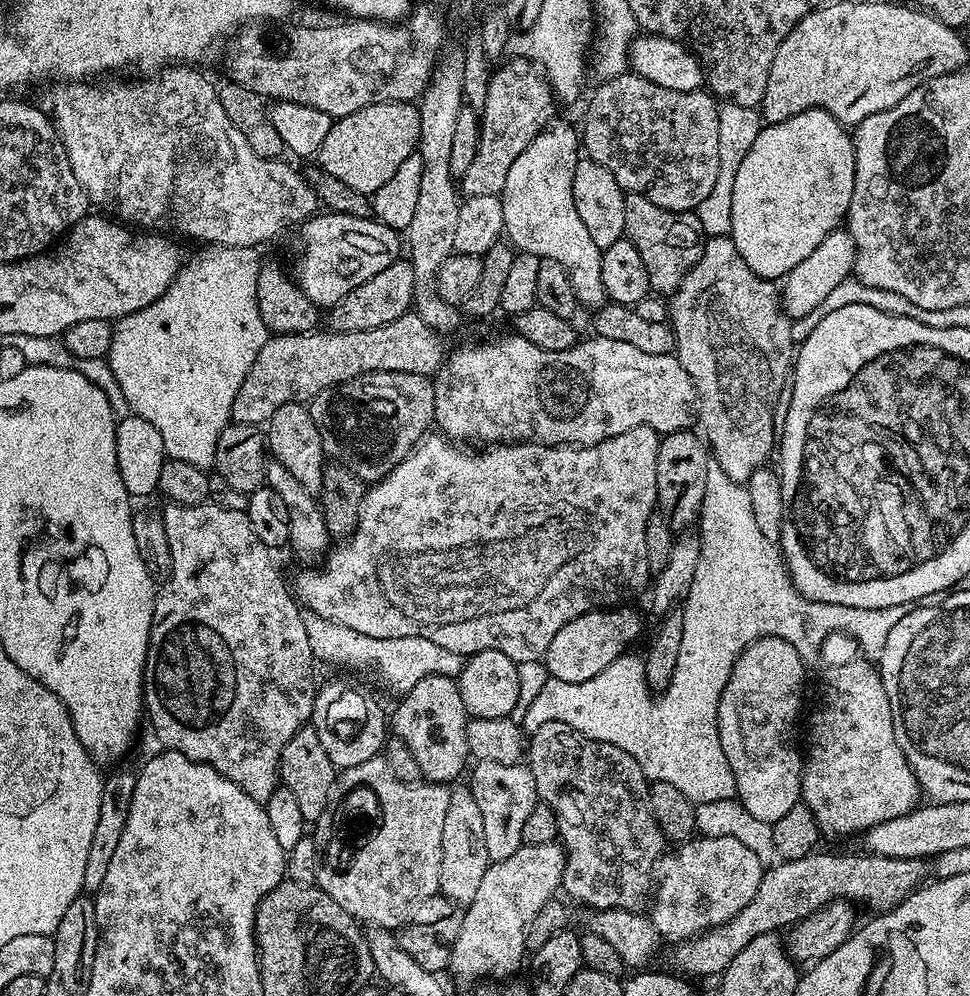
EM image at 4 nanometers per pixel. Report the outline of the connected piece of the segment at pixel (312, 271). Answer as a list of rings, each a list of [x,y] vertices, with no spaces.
[[[325,211],[323,214],[310,217],[299,225],[299,232],[300,261],[296,264],[294,276],[301,290],[306,294],[306,298],[310,298],[310,302],[314,302],[320,310],[331,309],[332,305],[346,298],[346,294],[350,294],[354,286],[362,286],[362,282],[370,282],[374,274],[382,274],[382,270],[386,270],[386,266],[395,262],[402,252],[401,237],[400,240],[396,237],[399,236],[397,229],[381,224],[375,218],[351,217],[350,214]]]

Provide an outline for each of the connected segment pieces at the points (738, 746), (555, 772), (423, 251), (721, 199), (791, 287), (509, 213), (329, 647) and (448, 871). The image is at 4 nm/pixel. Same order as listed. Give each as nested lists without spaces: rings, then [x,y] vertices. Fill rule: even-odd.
[[[777,636],[758,638],[734,662],[726,690],[718,702],[718,738],[722,742],[722,754],[730,762],[730,770],[736,783],[735,799],[766,824],[774,825],[796,804],[801,803],[800,787],[804,777],[802,752],[796,749],[796,719],[800,716],[800,699],[804,696],[804,671],[806,665],[788,640]]]
[[[551,720],[530,733],[526,766],[534,774],[537,797],[549,804],[556,815],[558,840],[564,849],[563,895],[569,901],[585,904],[588,910],[643,909],[653,895],[654,877],[665,855],[666,841],[650,810],[650,781],[640,763],[626,750],[618,750],[618,746],[591,740],[570,726]]]
[[[441,59],[432,72],[432,78],[427,87],[424,88],[424,94],[418,101],[420,110],[420,143],[418,151],[422,158],[422,182],[418,185],[418,203],[414,205],[414,218],[410,221],[410,226],[406,229],[406,244],[412,249],[406,252],[407,259],[414,270],[416,279],[416,289],[414,290],[414,311],[432,328],[441,334],[448,334],[451,328],[456,328],[462,321],[462,312],[459,307],[447,304],[436,291],[436,275],[446,262],[446,258],[454,255],[452,247],[454,246],[454,234],[458,231],[458,210],[460,209],[461,193],[458,191],[458,184],[450,174],[450,149],[454,139],[454,125],[458,122],[460,109],[465,107],[464,99],[464,66],[459,59],[447,60]]]
[[[727,102],[718,107],[718,179],[706,198],[694,209],[700,231],[705,237],[727,236],[732,231],[732,207],[734,206],[734,178],[738,174],[738,166],[742,166],[742,158],[750,154],[750,146],[754,146],[754,138],[758,138],[762,127],[762,117],[756,108],[747,108]]]
[[[837,230],[831,232],[822,242],[818,242],[818,250],[794,270],[790,270],[782,284],[782,311],[785,316],[793,321],[800,322],[813,314],[819,313],[823,309],[826,298],[831,294],[841,282],[849,279],[853,275],[856,266],[856,243],[853,242],[852,236],[846,230]]]
[[[549,123],[536,135],[506,175],[504,190],[499,194],[504,230],[507,239],[519,251],[539,256],[541,260],[562,262],[566,274],[570,274],[577,305],[584,307],[585,304],[589,310],[595,310],[606,303],[602,286],[602,250],[594,246],[582,218],[578,218],[572,189],[572,171],[582,152],[582,140],[577,129],[575,132],[568,124],[556,123]]]
[[[305,615],[306,639],[310,641],[313,661],[324,664],[353,664],[356,668],[373,668],[380,675],[380,680],[388,684],[388,688],[395,694],[410,691],[423,676],[447,675],[449,673],[446,653],[438,642],[430,642],[430,638],[407,636],[406,638],[370,638],[370,634],[360,634],[358,630],[350,630],[350,626],[342,626],[338,622],[323,620],[320,616]]]
[[[453,787],[451,793],[446,822],[442,826],[442,878],[439,895],[453,900],[459,906],[466,906],[474,898],[490,861],[486,854],[486,834],[482,830],[482,810],[478,810],[478,802],[472,797],[471,787]]]

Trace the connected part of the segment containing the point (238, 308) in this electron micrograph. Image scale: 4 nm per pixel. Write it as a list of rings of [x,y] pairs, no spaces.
[[[210,244],[201,247],[201,252],[197,256],[192,256],[183,261],[180,273],[170,282],[170,286],[150,306],[138,310],[129,316],[122,316],[114,324],[114,342],[110,342],[110,350],[106,357],[106,365],[112,373],[111,379],[115,380],[138,380],[138,388],[119,388],[118,392],[122,399],[129,404],[131,415],[146,418],[162,434],[162,446],[164,447],[165,457],[172,452],[184,452],[181,458],[182,462],[191,462],[192,460],[209,460],[212,465],[216,463],[215,452],[218,450],[218,438],[221,427],[230,420],[230,413],[234,406],[234,398],[238,398],[238,390],[250,374],[254,366],[254,358],[258,358],[258,350],[266,346],[269,338],[266,322],[262,322],[262,314],[258,312],[258,274],[262,267],[259,251],[256,248],[243,248],[242,246],[222,246],[221,244]]]

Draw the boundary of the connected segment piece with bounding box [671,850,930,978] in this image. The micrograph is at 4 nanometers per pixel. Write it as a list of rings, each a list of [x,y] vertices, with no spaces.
[[[817,850],[811,852],[809,856],[803,856],[797,860],[780,860],[769,867],[765,867],[764,877],[758,882],[758,890],[754,893],[754,898],[750,898],[750,902],[746,902],[746,906],[742,906],[742,910],[738,910],[738,914],[734,914],[734,918],[730,918],[730,922],[712,928],[708,932],[701,932],[700,935],[693,936],[690,940],[675,941],[673,948],[676,949],[672,952],[673,966],[671,965],[671,967],[677,973],[688,978],[693,978],[692,976],[719,977],[726,970],[726,966],[730,966],[730,962],[734,962],[734,957],[749,942],[754,942],[754,938],[758,938],[758,934],[779,933],[780,928],[784,928],[783,930],[791,929],[793,924],[804,920],[820,908],[825,908],[827,904],[833,904],[836,900],[846,900],[856,906],[869,904],[873,908],[871,911],[876,914],[889,912],[891,908],[902,903],[911,892],[921,887],[926,880],[924,875],[927,872],[929,875],[930,872],[929,865],[927,868],[927,863],[924,860],[886,858],[885,856],[873,856],[871,854],[863,855],[854,856],[846,852]]]

